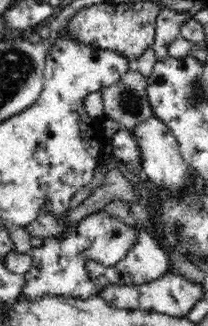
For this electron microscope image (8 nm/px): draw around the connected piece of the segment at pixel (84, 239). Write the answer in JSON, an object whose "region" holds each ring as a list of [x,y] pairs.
{"region":[[[97,212],[80,220],[68,232],[44,240],[40,248],[33,248],[33,268],[26,272],[26,287],[22,293],[27,296],[62,294],[63,296],[87,297],[99,294],[85,269],[85,260],[93,259],[109,268],[125,256],[132,234],[119,218],[110,217],[105,212]]]}

